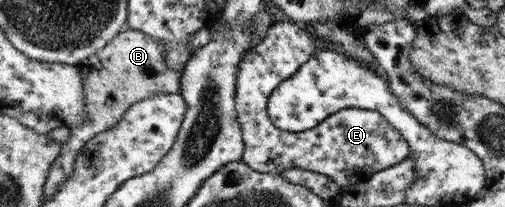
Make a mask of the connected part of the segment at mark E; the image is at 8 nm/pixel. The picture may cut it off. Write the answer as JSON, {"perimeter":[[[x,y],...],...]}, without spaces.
{"perimeter":[[[286,20],[267,30],[266,37],[254,45],[242,58],[237,79],[237,112],[245,138],[242,161],[255,171],[281,174],[289,169],[306,169],[330,177],[340,188],[367,181],[378,171],[386,170],[409,157],[410,146],[398,128],[378,111],[345,108],[336,111],[326,122],[313,130],[291,132],[267,125],[265,105],[270,95],[297,73],[317,53],[311,33],[299,29],[299,24]]]}

